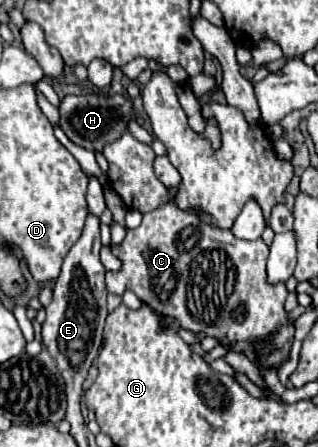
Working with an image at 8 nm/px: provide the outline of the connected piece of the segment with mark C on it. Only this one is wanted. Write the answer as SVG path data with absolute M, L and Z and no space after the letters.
M155 209L153 215L143 215L143 225L137 229L127 229L127 237L113 253L123 261L119 273L107 271L107 291L121 295L125 289L131 289L141 301L147 301L157 313L173 317L179 325L193 333L205 333L217 337L223 345L231 345L235 341L253 341L259 337L269 337L279 349L269 355L267 365L279 367L283 359L287 359L291 349L291 339L295 329L287 327L287 311L283 309L287 289L283 283L269 285L265 281L265 261L269 255L269 247L263 239L257 241L241 241L235 239L231 231L217 229L211 223L205 223L197 215L183 213L181 209Z

